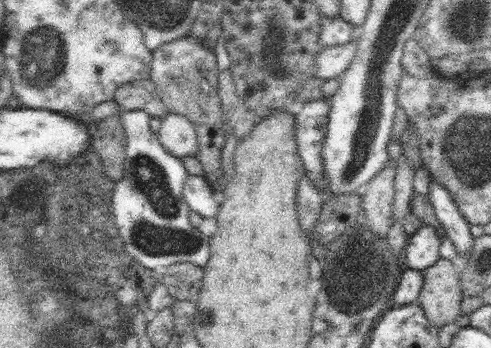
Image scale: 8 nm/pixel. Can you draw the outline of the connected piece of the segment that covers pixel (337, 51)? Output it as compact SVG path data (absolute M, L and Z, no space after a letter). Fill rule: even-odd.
M353 39L345 45L331 45L319 51L316 55L316 77L325 80L342 74L357 53L358 40Z

